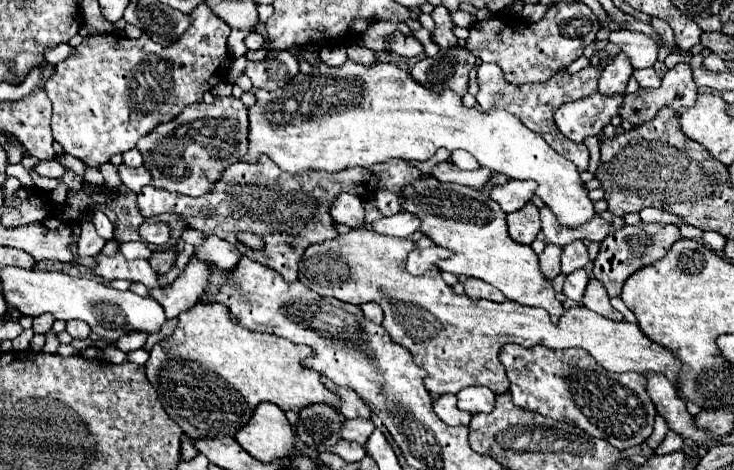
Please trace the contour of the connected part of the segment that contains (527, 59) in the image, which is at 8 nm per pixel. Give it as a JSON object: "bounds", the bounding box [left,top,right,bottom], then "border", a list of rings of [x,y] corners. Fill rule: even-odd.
{"bounds":[467,2,599,84],"border":[[[557,2],[557,4],[553,4],[545,12],[545,16],[539,22],[535,22],[535,24],[523,24],[515,34],[499,34],[499,24],[497,24],[497,32],[489,30],[489,34],[491,34],[489,46],[483,46],[483,22],[473,24],[469,32],[471,34],[467,38],[467,50],[471,50],[481,62],[493,62],[493,64],[501,66],[507,82],[511,82],[511,84],[525,84],[525,82],[545,82],[555,72],[559,72],[561,68],[565,68],[571,62],[575,62],[583,54],[583,48],[589,42],[595,40],[595,34],[599,32],[599,22],[593,16],[593,12],[585,4],[581,4],[581,2],[573,2],[573,4]]]}

